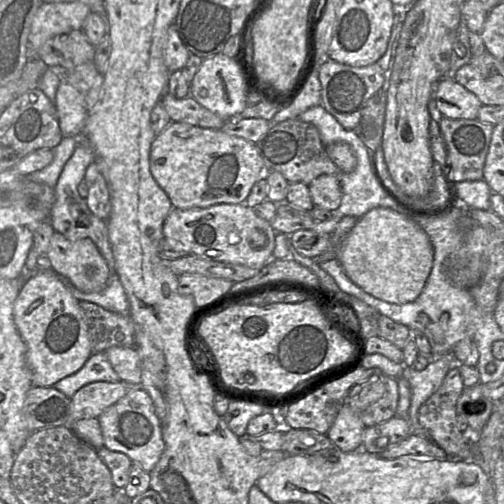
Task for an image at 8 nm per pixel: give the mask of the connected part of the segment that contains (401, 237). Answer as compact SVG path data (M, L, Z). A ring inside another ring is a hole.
M373 208L357 219L338 249L338 261L351 281L372 296L393 304L414 301L422 292L433 265L433 247L427 233L412 219L420 217L406 210L408 215L390 208Z

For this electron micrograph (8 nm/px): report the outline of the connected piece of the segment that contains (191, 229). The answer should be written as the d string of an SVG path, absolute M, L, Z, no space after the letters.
M245 202L206 208L173 208L164 221L162 232L163 238L180 242L188 254L255 269L262 269L272 258L276 236L270 222L258 217Z

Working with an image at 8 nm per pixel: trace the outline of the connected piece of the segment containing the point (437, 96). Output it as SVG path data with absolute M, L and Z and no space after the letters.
M442 78L432 98L443 117L450 119L476 119L483 106L475 94L452 78Z

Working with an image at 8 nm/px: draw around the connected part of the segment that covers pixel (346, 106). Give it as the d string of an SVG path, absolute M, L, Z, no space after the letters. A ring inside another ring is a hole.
M332 59L319 67L318 75L321 83L321 105L347 130L355 129L366 102L384 86L386 81L386 72L377 63L354 67Z

